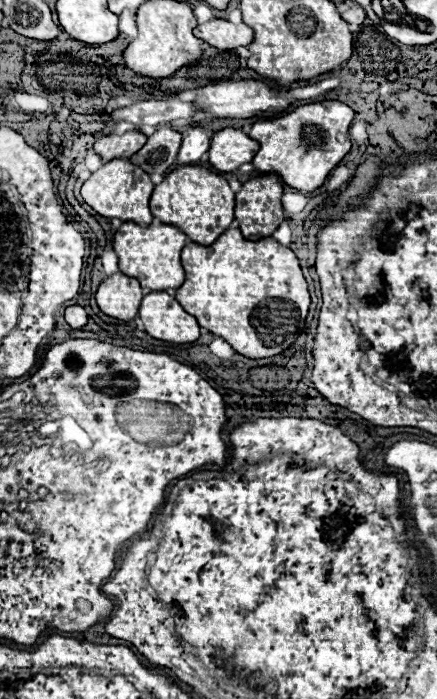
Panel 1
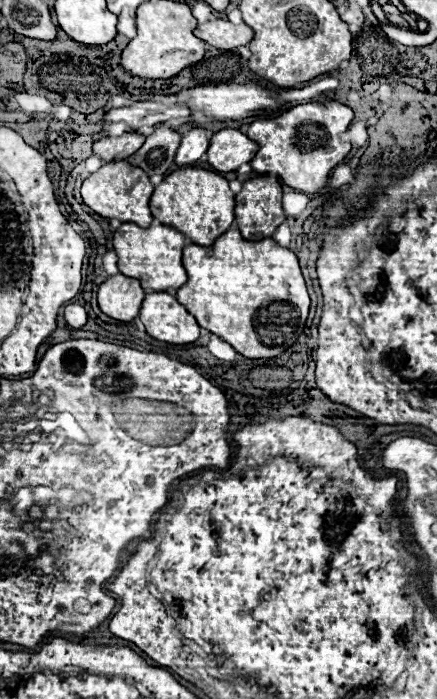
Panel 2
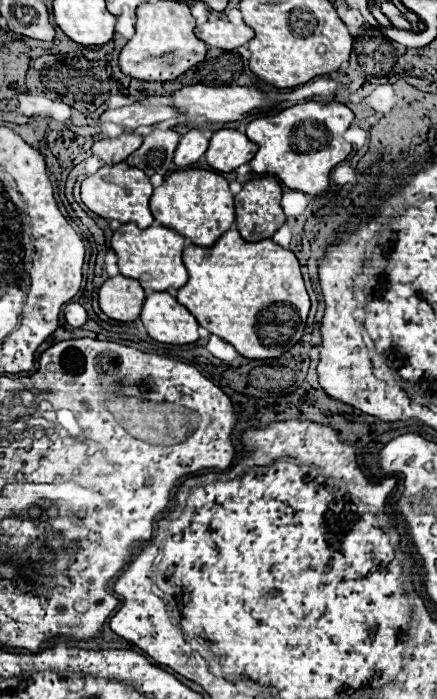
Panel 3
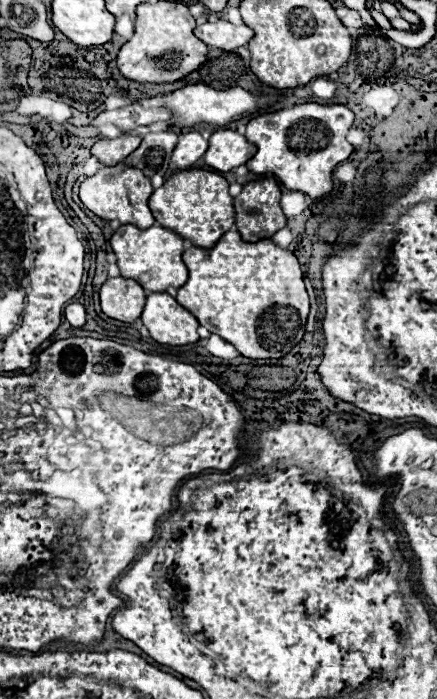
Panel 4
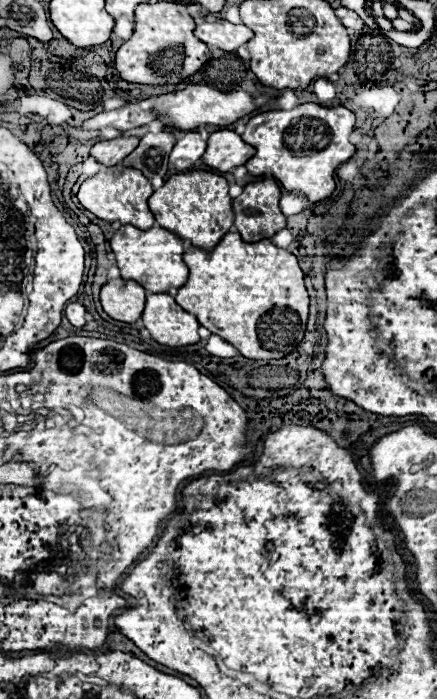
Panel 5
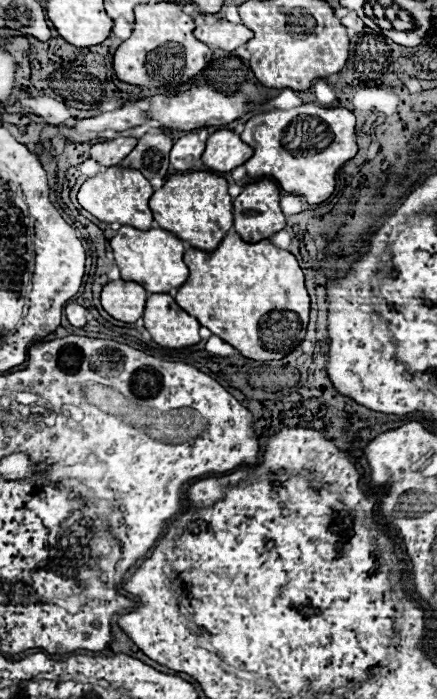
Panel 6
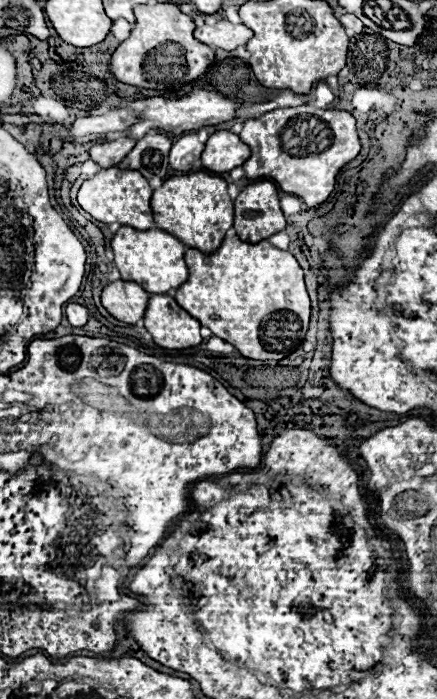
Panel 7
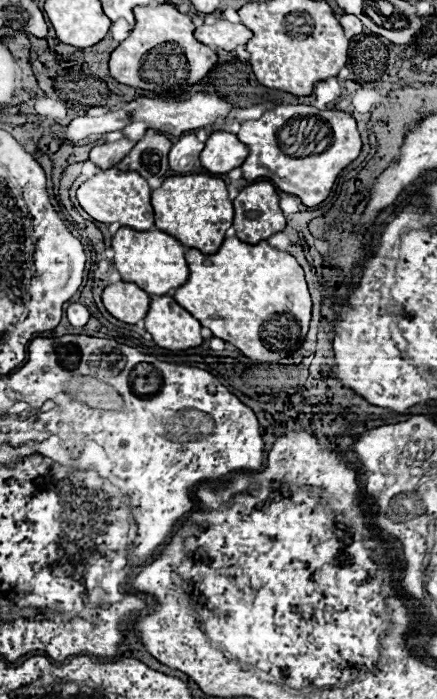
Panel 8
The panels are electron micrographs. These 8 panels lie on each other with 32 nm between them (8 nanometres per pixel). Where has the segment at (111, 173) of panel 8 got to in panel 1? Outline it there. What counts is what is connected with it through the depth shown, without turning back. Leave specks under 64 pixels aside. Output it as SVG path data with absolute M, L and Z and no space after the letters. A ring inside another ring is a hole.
M120 158L120 160L106 162L82 184L82 198L100 216L120 218L122 222L128 220L140 226L148 226L152 222L152 214L148 208L152 190L154 190L154 184L150 182L150 176L142 168L132 166L128 160Z

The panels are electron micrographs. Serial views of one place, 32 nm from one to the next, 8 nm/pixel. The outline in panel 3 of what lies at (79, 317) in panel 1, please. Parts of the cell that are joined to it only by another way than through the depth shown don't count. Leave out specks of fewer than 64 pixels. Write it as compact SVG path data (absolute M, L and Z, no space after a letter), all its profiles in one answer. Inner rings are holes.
M68 304L68 306L66 306L64 316L66 316L66 322L68 322L70 326L74 326L74 328L84 326L84 322L88 320L86 310L84 310L80 304Z

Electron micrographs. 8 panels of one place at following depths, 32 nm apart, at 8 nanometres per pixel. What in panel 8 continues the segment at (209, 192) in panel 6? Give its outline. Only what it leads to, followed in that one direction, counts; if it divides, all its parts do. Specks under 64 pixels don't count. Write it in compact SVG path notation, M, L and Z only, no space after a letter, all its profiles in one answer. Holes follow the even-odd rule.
M208 174L172 176L152 192L152 208L156 216L156 228L178 238L184 246L196 248L204 254L216 254L226 238L226 230L232 226L232 202L226 192L226 184L220 178Z

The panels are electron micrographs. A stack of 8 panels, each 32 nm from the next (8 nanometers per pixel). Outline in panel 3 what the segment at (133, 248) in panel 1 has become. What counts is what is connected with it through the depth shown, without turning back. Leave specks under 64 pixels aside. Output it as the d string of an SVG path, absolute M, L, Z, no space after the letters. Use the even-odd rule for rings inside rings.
M122 224L112 236L112 250L118 256L118 268L122 276L130 276L142 284L148 292L166 292L168 288L176 288L186 284L186 268L182 264L182 250L186 238L178 232L154 224L146 230L140 230L136 224Z

